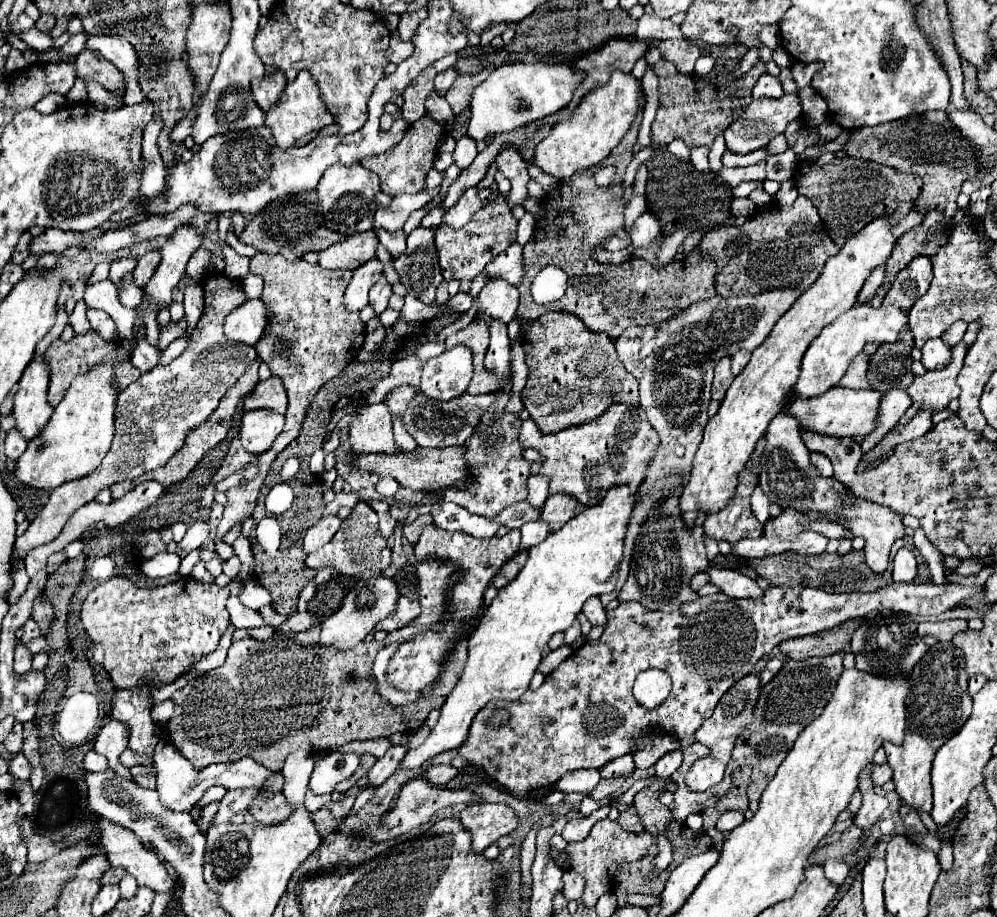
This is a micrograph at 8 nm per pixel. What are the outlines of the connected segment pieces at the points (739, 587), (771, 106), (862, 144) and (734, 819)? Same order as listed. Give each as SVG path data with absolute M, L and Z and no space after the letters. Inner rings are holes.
M709 567L705 571L709 575L709 583L719 587L729 597L761 597L763 589L747 575L741 575L731 569Z
M791 93L791 95L783 95L779 99L767 99L767 97L761 97L761 99L753 99L751 105L747 107L745 115L741 115L741 119L733 121L727 131L723 133L725 135L725 141L727 141L727 149L733 151L733 153L751 153L755 149L761 149L761 147L767 147L767 143L785 131L785 125L793 119L799 119L801 117L801 103L799 103L799 97L797 93Z
M927 111L875 127L853 129L849 131L843 151L851 157L869 159L895 167L903 173L917 173L923 179L923 191L915 201L915 207L919 207L923 213L929 209L939 209L945 213L945 219L953 219L957 215L957 195L961 191L961 183L977 175L975 151L951 125L945 111Z
M725 811L721 813L721 817L717 819L715 829L717 831L733 831L737 825L741 825L745 821L745 815L739 811Z

